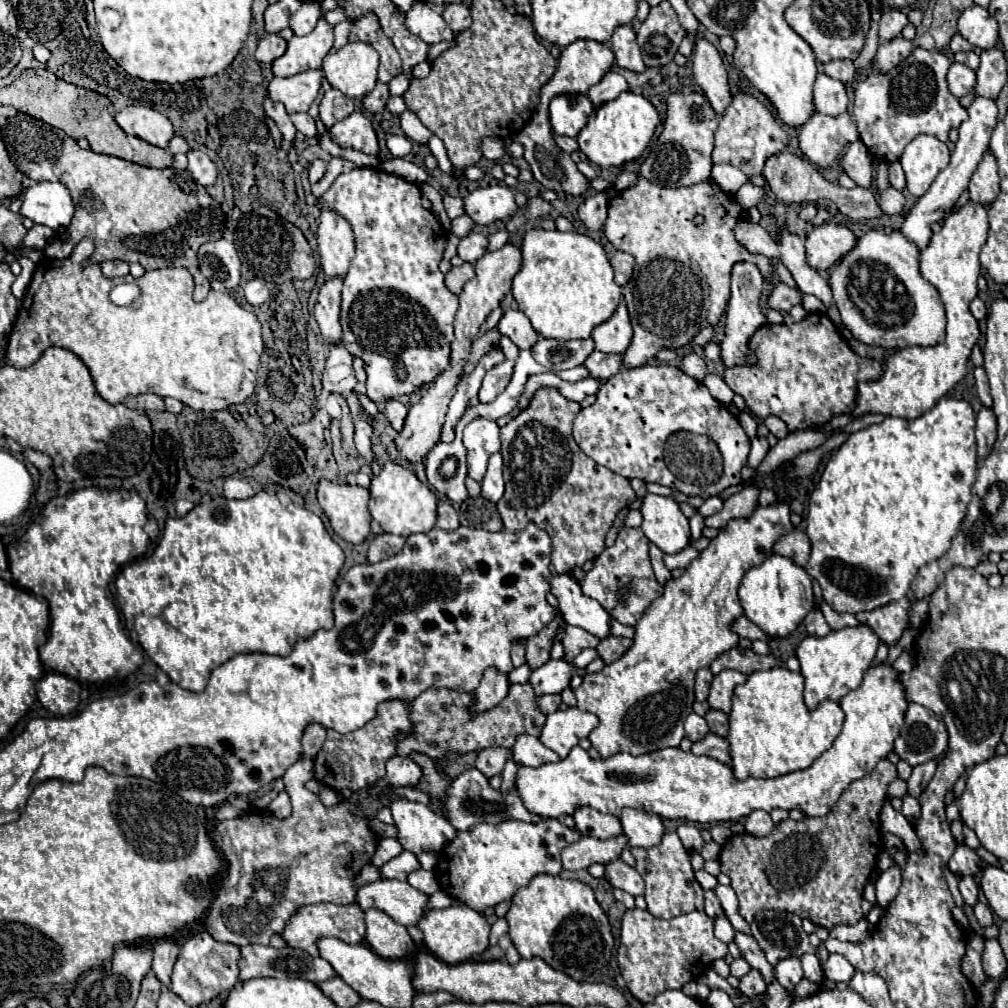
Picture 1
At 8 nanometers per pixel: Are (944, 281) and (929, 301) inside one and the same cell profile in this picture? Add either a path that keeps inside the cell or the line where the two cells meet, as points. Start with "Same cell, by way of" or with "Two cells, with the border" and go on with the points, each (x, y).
Two cells, with the border (946, 324), (947, 312), (945, 311), (945, 306), (942, 306), (941, 296), (932, 283), (926, 282), (926, 279), (922, 278), (920, 268)

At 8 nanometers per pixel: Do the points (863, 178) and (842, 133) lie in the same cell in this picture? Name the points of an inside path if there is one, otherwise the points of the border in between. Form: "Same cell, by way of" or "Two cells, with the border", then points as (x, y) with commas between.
Two cells, with the border (839, 162), (844, 150), (851, 143), (860, 140)

